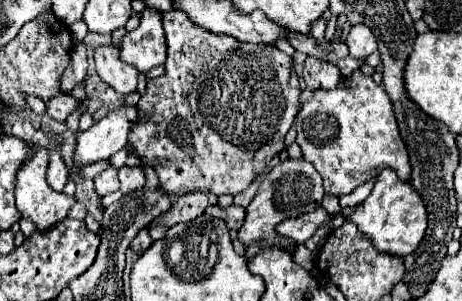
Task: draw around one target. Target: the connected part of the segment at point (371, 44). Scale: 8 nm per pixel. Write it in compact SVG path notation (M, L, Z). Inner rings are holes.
M354 25L346 37L346 45L354 59L364 59L376 51L376 37L366 25Z

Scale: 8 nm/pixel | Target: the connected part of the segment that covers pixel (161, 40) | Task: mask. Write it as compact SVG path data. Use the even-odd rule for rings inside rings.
M144 9L140 25L126 33L120 41L120 59L134 65L138 71L150 71L166 61L166 37L162 29L162 13Z

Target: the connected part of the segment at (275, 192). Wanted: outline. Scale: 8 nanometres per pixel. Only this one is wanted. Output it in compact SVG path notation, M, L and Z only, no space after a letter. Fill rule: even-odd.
M286 159L280 161L266 177L266 181L260 183L258 193L254 195L254 199L250 201L250 205L246 207L246 221L238 231L238 239L248 247L246 257L252 259L260 249L264 247L280 247L280 249L288 249L292 251L296 247L296 243L288 241L286 237L280 237L274 227L288 219L288 217L298 217L304 213L310 213L312 209L320 207L324 197L324 187L322 187L322 177L316 173L314 165L310 165L304 159Z

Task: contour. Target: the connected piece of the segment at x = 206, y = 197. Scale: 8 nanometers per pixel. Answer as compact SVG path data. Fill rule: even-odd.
M188 193L184 197L174 197L174 205L162 217L152 221L152 239L164 239L166 231L176 223L190 223L204 213L208 205L216 205L216 195L212 193Z

